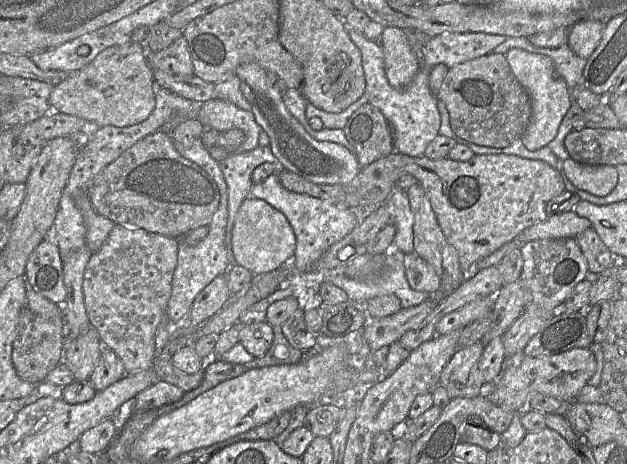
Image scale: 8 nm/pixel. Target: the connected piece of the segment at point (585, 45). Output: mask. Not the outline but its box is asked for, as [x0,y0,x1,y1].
[568,20,605,59]

